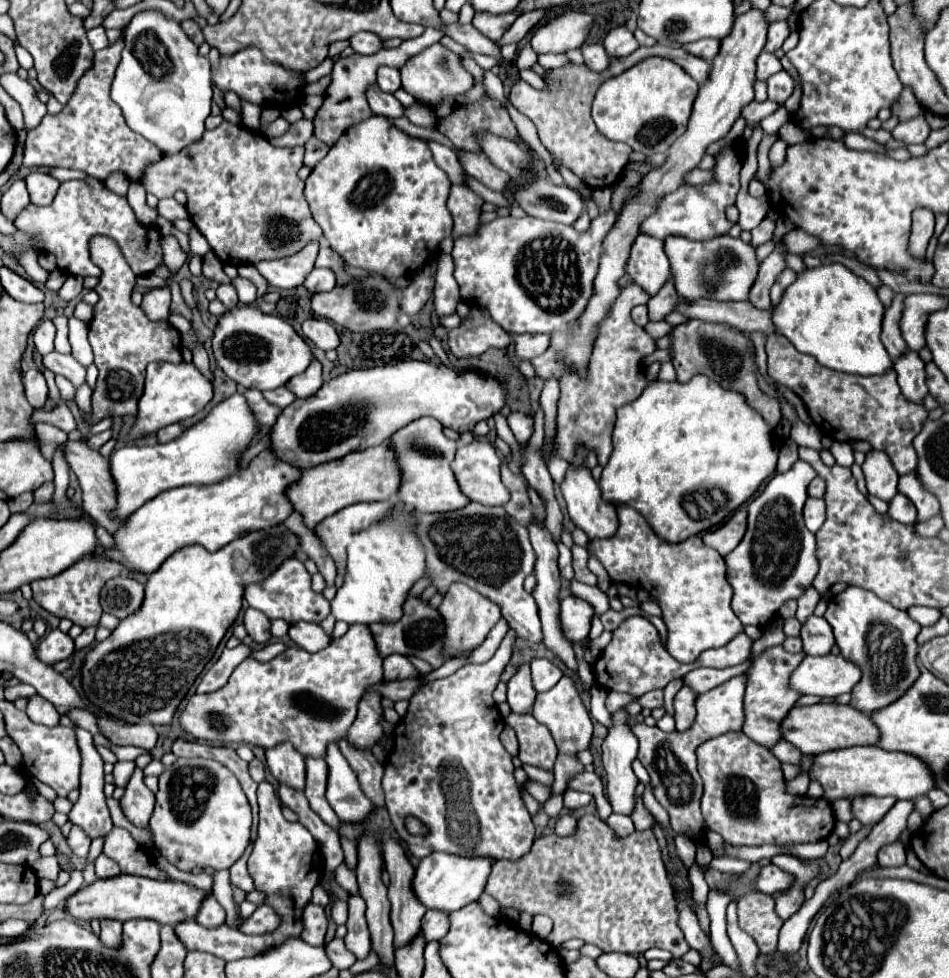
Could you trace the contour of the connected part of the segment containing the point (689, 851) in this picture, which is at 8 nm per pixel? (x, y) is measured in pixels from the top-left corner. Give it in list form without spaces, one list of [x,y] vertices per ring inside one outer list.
[[[675,837],[675,845],[677,845],[681,861],[685,861],[685,865],[691,867],[693,861],[695,861],[695,851],[697,851],[695,843],[691,839],[687,839],[687,837]]]

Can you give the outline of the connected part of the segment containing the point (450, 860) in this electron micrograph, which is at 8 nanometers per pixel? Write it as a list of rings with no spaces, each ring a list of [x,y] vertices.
[[[431,853],[421,859],[413,875],[413,893],[427,907],[443,913],[457,911],[473,903],[485,887],[489,877],[491,859],[469,859],[469,857],[451,857],[449,853]]]

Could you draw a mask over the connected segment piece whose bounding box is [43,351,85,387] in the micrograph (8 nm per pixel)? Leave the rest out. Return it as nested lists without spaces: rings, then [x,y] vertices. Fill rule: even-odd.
[[[53,351],[51,355],[43,357],[43,365],[49,371],[55,371],[55,373],[67,377],[75,387],[81,387],[85,383],[85,367],[73,355],[61,355],[61,353]]]

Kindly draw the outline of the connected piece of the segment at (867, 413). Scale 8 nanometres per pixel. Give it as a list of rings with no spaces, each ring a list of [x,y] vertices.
[[[777,335],[767,337],[765,351],[769,377],[803,399],[809,417],[823,435],[829,435],[835,441],[867,441],[871,449],[889,455],[899,475],[913,473],[917,467],[917,455],[911,441],[921,431],[921,425],[927,419],[927,409],[909,401],[901,393],[893,369],[875,377],[839,373],[819,365],[813,357],[799,353],[789,341],[785,341],[785,337]]]

